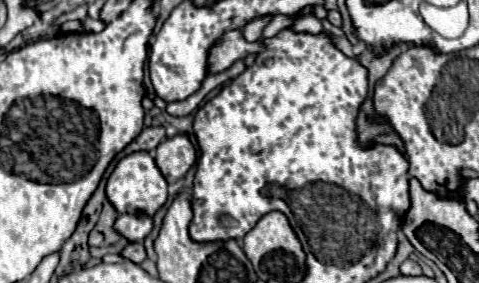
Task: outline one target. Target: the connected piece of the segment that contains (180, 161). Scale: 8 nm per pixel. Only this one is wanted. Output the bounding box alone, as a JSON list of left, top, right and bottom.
[156,134,196,184]

